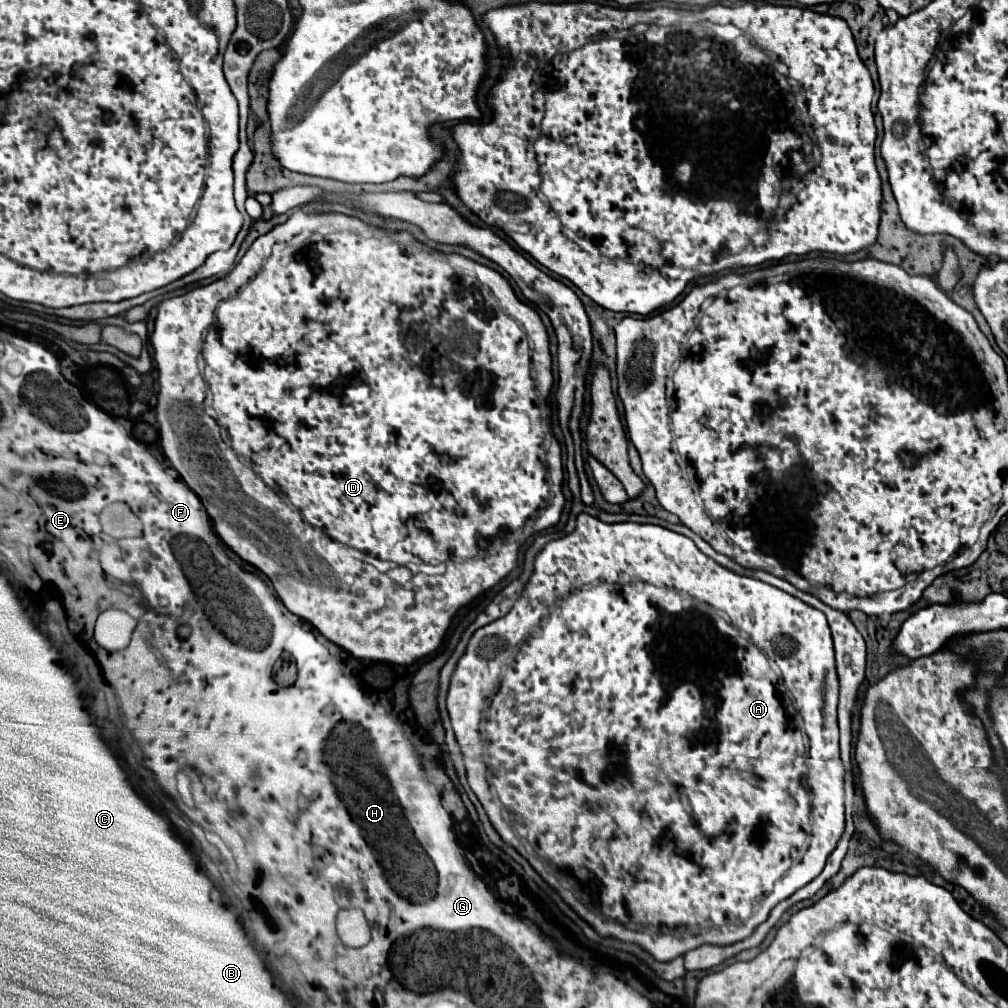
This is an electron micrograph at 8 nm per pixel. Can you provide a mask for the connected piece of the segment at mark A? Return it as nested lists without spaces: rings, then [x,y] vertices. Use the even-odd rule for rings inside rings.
[[[581,512],[581,514],[577,516],[577,526],[575,526],[575,530],[573,530],[571,534],[567,534],[567,536],[563,536],[563,538],[559,538],[559,540],[547,542],[547,544],[543,546],[543,550],[535,556],[533,574],[529,576],[529,580],[527,580],[527,584],[525,584],[521,596],[519,596],[517,602],[513,604],[513,608],[511,608],[505,616],[501,616],[499,620],[495,620],[495,622],[491,622],[491,624],[479,628],[479,630],[469,638],[467,650],[465,650],[465,654],[459,658],[457,668],[455,668],[455,672],[453,672],[453,676],[451,676],[451,682],[449,682],[447,712],[449,712],[449,720],[451,720],[451,726],[453,726],[453,732],[455,732],[455,740],[457,740],[459,748],[461,748],[461,754],[463,754],[465,770],[467,770],[467,782],[469,782],[471,790],[477,794],[479,802],[483,804],[483,808],[485,808],[485,812],[487,812],[487,816],[489,816],[493,828],[495,828],[497,834],[501,836],[501,840],[503,840],[505,844],[513,846],[523,858],[527,858],[529,864],[535,868],[535,872],[537,872],[537,874],[539,874],[539,876],[541,876],[541,878],[543,878],[543,880],[545,880],[545,882],[547,882],[547,884],[549,884],[549,886],[569,904],[569,906],[571,906],[571,910],[583,918],[599,936],[603,936],[603,938],[617,938],[617,940],[623,940],[623,942],[633,942],[633,944],[637,944],[637,946],[645,946],[645,944],[647,944],[645,950],[647,950],[655,960],[665,962],[665,960],[673,960],[673,958],[677,958],[677,956],[683,956],[685,952],[699,948],[699,946],[703,946],[703,944],[727,946],[727,944],[735,944],[735,942],[739,942],[739,940],[745,940],[747,936],[751,936],[751,932],[753,932],[761,922],[767,920],[771,908],[773,908],[777,902],[789,898],[795,890],[803,888],[803,886],[809,884],[813,878],[817,878],[817,876],[821,874],[821,870],[823,870],[823,866],[825,866],[829,854],[835,850],[835,846],[837,846],[837,842],[839,842],[839,838],[841,838],[841,834],[843,834],[843,828],[845,828],[845,816],[843,816],[843,776],[845,776],[845,768],[843,768],[841,758],[839,758],[837,692],[835,692],[835,690],[833,690],[833,692],[827,692],[827,686],[825,686],[825,678],[831,676],[833,672],[835,672],[835,658],[833,658],[831,630],[829,630],[829,624],[827,624],[825,614],[821,614],[819,610],[807,606],[807,604],[801,602],[801,600],[795,600],[793,596],[787,596],[785,592],[777,590],[775,586],[769,586],[769,584],[765,584],[765,582],[761,582],[761,580],[755,580],[755,578],[751,578],[751,576],[735,574],[733,570],[729,570],[729,568],[717,564],[715,560],[711,560],[709,556],[705,556],[703,552],[699,552],[697,546],[693,544],[693,540],[689,540],[689,538],[677,534],[677,532],[671,532],[671,530],[667,530],[667,528],[653,526],[653,524],[635,524],[635,522],[605,524],[605,522],[601,522],[601,520],[593,518],[593,516],[589,516],[587,512]],[[497,678],[499,678],[499,688],[497,688],[495,694],[491,694],[491,698],[485,702],[485,696],[495,688]],[[479,726],[481,726],[481,758],[479,758]],[[503,808],[505,808],[507,812],[513,814],[513,826],[511,826],[513,830],[509,830],[509,820],[503,816]],[[555,871],[559,872],[566,881],[568,881],[569,877],[574,878],[575,876],[575,878],[583,884],[583,888],[589,890],[591,896],[597,898],[599,910],[596,911],[590,905],[587,905],[587,902],[582,902],[579,896],[575,896],[575,890],[577,890],[577,888],[569,888],[567,882],[565,882],[565,886],[555,886]],[[633,924],[635,924],[635,928],[639,928],[639,930],[647,930],[651,936],[633,936],[633,930],[625,928],[625,926],[633,926]]]

